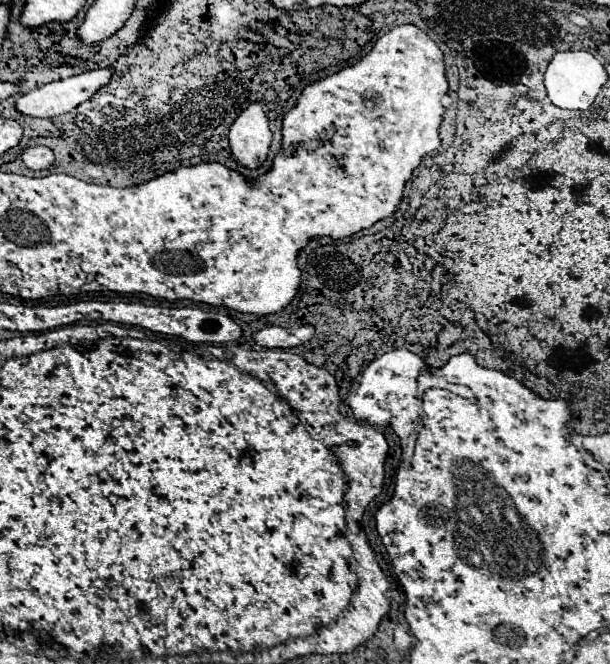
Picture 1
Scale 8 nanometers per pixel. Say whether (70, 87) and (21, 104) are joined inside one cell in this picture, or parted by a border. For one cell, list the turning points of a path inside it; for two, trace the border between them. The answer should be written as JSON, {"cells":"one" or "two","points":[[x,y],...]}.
{"cells":"one","points":[[45,96]]}

